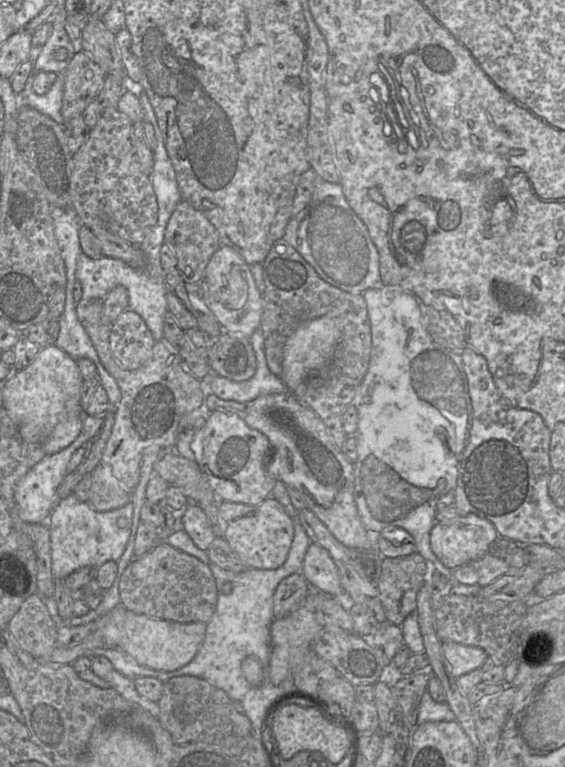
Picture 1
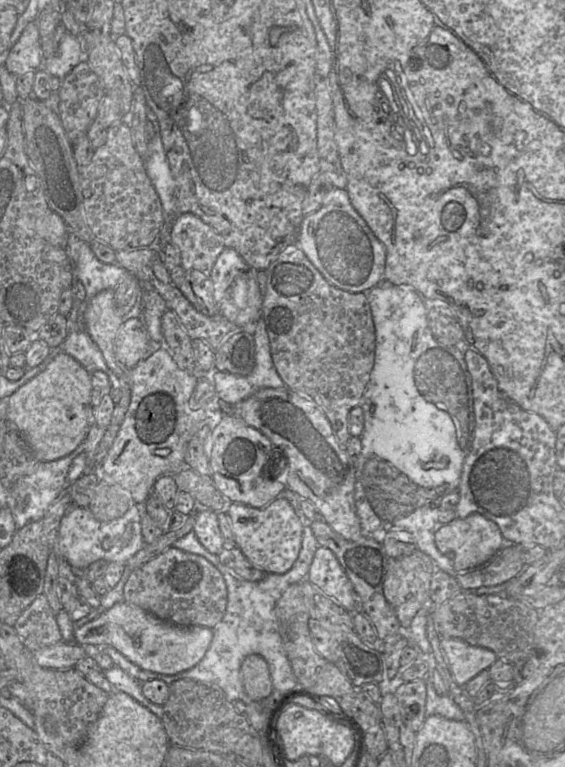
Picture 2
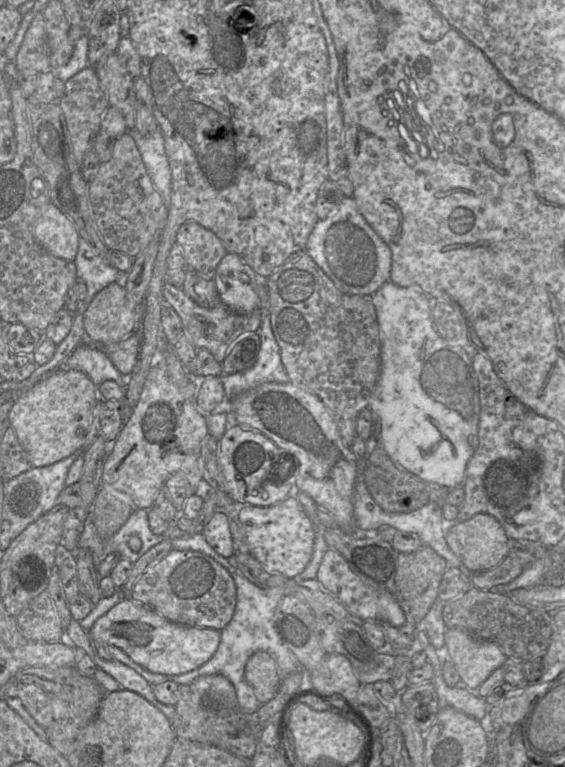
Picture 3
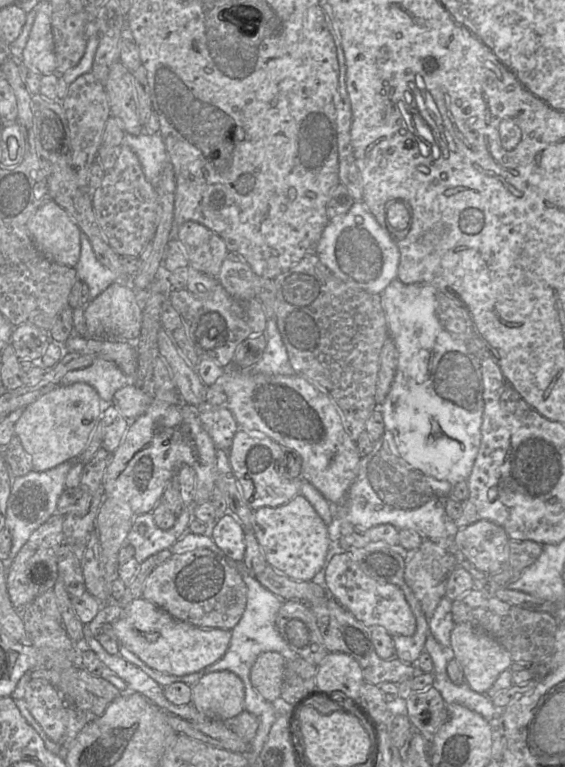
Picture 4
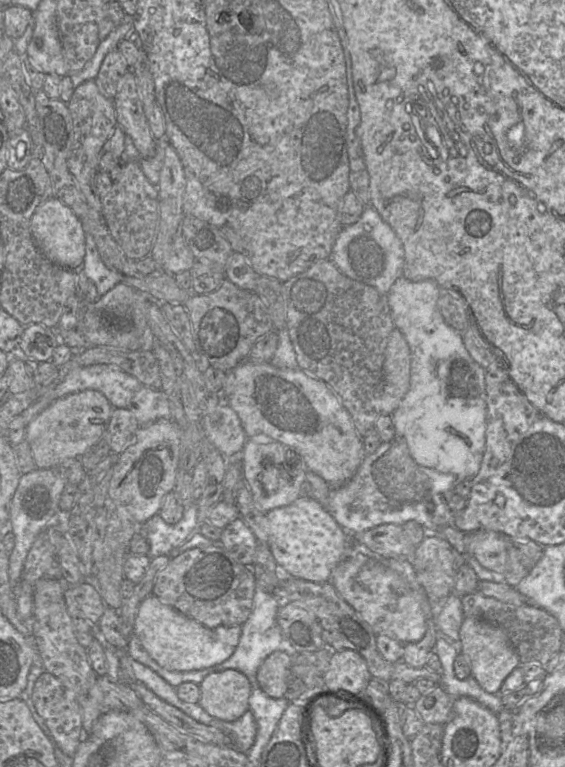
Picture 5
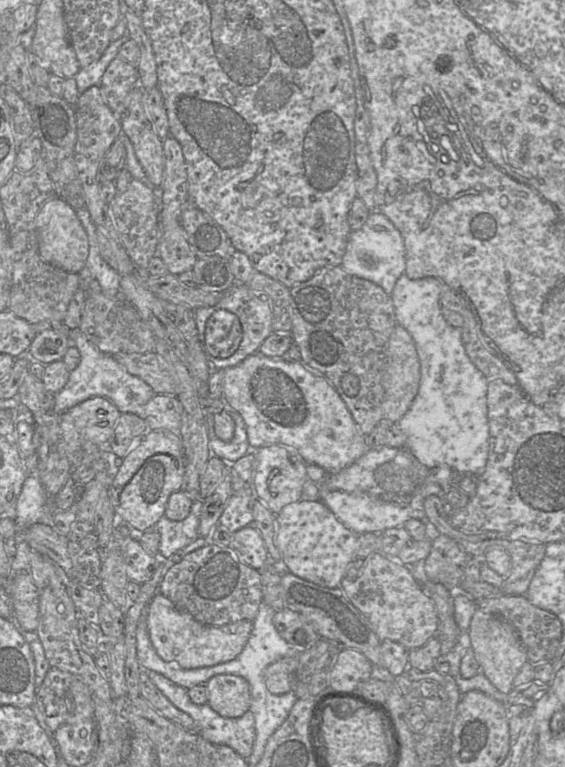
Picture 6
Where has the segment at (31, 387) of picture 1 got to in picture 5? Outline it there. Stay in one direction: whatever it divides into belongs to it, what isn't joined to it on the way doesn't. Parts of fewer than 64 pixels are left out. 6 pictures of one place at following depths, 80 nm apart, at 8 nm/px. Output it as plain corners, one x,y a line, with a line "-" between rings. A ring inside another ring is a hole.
90,389
64,396
52,402
26,427
25,439
31,447
37,469
57,467
80,458
89,448
104,438
113,408
102,393

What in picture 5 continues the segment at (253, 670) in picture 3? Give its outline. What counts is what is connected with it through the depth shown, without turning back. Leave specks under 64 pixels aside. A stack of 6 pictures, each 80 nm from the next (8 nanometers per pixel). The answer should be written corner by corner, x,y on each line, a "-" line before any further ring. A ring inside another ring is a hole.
281,651
268,655
257,670
260,688
273,699
284,698
287,690
291,657

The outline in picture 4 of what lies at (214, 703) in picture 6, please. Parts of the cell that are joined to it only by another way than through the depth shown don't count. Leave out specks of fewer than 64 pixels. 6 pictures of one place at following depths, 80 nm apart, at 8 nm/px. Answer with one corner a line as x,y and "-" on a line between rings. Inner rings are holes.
230,671
207,673
192,686
191,703
213,720
224,721
243,712
244,699
244,684

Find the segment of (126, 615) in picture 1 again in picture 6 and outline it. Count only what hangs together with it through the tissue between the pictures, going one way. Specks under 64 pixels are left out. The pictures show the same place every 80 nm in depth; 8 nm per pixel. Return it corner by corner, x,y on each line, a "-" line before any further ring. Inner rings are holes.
157,593
147,606
147,628
157,654
167,662
177,662
183,668
212,666
237,657
246,645
253,623
241,620
223,626
207,626
189,613
179,610
168,598

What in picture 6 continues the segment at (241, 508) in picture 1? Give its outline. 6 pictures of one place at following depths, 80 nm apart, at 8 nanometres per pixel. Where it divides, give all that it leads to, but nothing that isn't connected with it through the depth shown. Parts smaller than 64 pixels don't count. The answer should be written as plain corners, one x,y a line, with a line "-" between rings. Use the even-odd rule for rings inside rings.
301,499
285,506
276,515
276,545
286,571
327,588
339,588
353,558
358,535
346,528
321,501

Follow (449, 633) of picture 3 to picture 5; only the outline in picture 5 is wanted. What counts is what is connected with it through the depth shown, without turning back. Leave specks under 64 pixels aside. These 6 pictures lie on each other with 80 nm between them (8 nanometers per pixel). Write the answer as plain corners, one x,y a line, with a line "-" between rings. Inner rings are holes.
465,617
459,630
461,653
468,657
473,676
483,690
498,693
506,677
520,666
518,654
501,627
475,617

